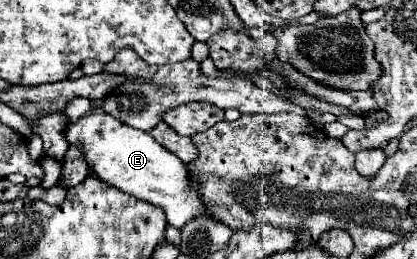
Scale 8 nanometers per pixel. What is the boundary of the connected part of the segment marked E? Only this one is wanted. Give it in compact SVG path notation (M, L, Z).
M90 113L80 117L76 123L68 123L68 143L82 143L86 163L94 167L96 175L114 185L116 189L134 195L146 203L162 207L166 219L174 227L182 227L192 219L206 215L206 203L200 187L190 179L190 169L174 153L162 149L148 133L138 131L108 113Z

